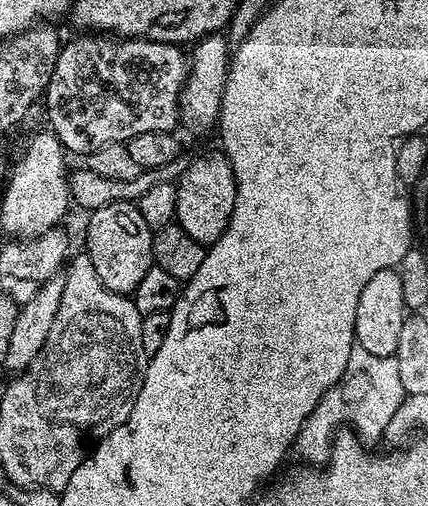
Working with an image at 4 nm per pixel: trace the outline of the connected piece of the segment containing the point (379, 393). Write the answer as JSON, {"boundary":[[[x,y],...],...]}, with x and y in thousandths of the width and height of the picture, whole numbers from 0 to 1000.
{"boundary":[[[825,684],[804,745],[759,775],[734,814],[724,814],[706,838],[687,875],[689,895],[701,895],[720,917],[764,913],[766,897],[776,891],[776,870],[797,848],[794,834],[822,834],[820,848],[843,875],[886,875],[902,854],[902,838],[911,838],[946,785],[925,706],[886,708],[855,696],[855,688]]]}

